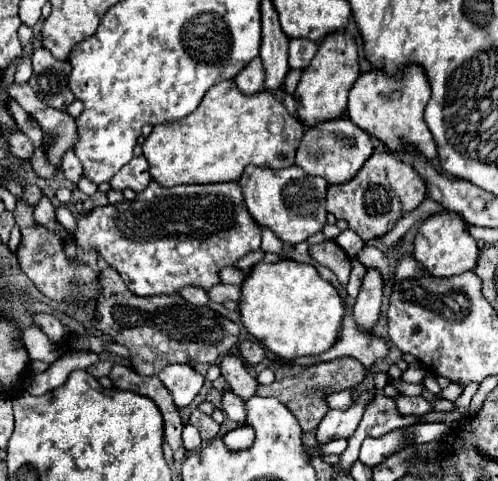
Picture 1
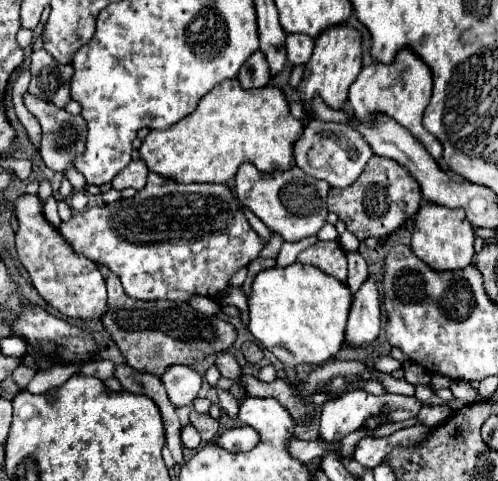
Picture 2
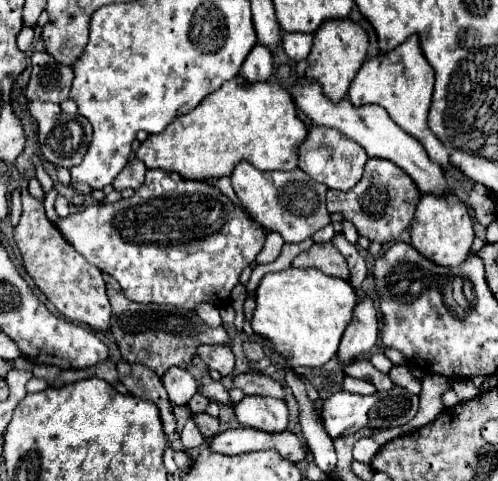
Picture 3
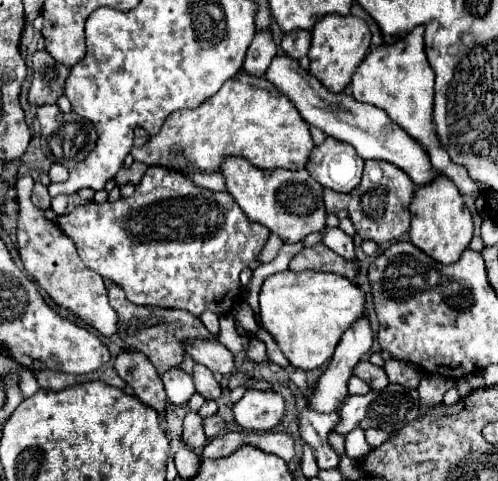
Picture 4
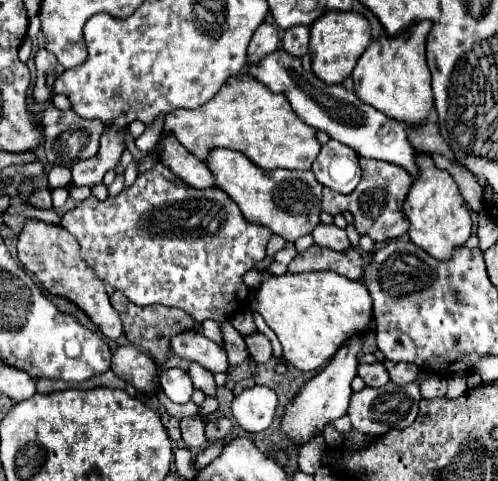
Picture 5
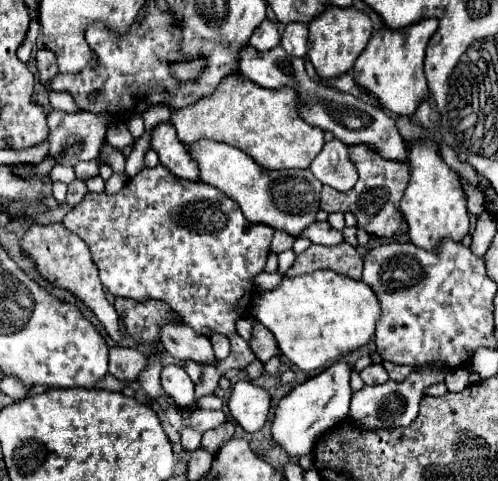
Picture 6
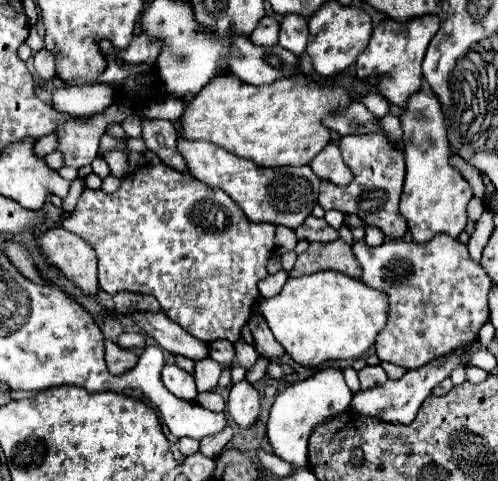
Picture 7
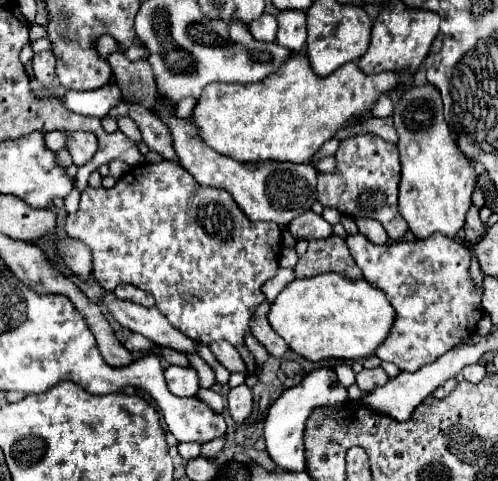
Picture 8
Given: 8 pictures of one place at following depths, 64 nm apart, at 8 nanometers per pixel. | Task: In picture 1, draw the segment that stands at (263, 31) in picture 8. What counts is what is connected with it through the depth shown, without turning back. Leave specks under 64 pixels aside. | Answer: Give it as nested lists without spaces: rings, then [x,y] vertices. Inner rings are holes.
[[[260,58],[252,60],[252,64],[248,64],[236,78],[234,84],[240,88],[242,94],[256,94],[262,90],[264,86],[264,68],[260,64]]]

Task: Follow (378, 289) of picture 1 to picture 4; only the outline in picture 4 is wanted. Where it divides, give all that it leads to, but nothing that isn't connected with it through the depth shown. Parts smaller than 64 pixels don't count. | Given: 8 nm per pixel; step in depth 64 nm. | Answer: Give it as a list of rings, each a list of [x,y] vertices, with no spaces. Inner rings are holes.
[[[368,314],[360,316],[360,320],[356,320],[356,324],[352,328],[348,328],[332,356],[332,362],[328,366],[328,370],[322,374],[322,378],[318,380],[316,388],[314,388],[314,394],[308,398],[310,402],[310,408],[316,410],[316,412],[336,412],[336,408],[340,406],[340,402],[344,400],[344,394],[346,392],[346,382],[348,378],[352,376],[352,368],[360,362],[362,354],[366,354],[370,348],[372,348],[372,342],[374,342],[374,332],[372,332],[372,326],[370,326],[370,320],[368,320]]]

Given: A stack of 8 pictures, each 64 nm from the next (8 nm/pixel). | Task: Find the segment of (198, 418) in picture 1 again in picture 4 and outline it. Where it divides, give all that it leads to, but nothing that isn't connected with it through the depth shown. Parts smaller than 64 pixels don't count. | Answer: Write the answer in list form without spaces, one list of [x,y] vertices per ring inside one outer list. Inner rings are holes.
[[[218,414],[216,416],[210,416],[210,418],[204,418],[202,424],[204,424],[204,434],[208,436],[208,440],[212,440],[218,434],[224,432],[224,420]]]

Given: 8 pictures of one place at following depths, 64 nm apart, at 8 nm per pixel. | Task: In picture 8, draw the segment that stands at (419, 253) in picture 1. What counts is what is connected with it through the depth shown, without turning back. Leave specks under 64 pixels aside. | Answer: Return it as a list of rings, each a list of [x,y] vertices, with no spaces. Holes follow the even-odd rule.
[[[432,84],[426,86],[414,86],[406,90],[396,106],[394,106],[394,126],[398,130],[398,150],[402,160],[402,180],[400,180],[400,202],[398,210],[408,222],[412,234],[420,240],[428,238],[434,232],[440,232],[448,238],[454,238],[458,230],[464,226],[466,212],[472,204],[472,190],[476,186],[476,172],[474,166],[468,162],[468,158],[458,150],[456,136],[450,132],[444,116],[442,116],[442,98]]]

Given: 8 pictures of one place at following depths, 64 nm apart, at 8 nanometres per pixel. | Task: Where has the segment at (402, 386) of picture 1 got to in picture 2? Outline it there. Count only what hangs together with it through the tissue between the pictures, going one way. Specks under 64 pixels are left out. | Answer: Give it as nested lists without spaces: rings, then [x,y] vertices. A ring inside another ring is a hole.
[[[390,374],[380,376],[380,380],[384,382],[384,388],[386,388],[388,392],[394,392],[394,394],[406,394],[406,396],[414,396],[414,386],[412,386],[412,384],[408,384],[406,380],[396,380],[396,378],[392,378]]]

